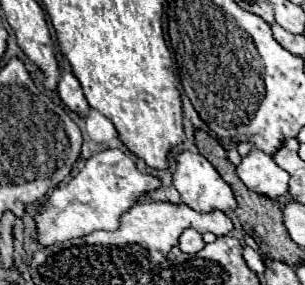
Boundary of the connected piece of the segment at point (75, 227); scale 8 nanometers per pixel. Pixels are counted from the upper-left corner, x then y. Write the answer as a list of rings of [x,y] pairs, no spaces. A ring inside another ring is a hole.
[[[101,150],[97,154],[93,154],[89,160],[85,160],[85,166],[79,170],[79,174],[75,178],[71,178],[67,184],[61,184],[57,188],[53,188],[45,200],[39,204],[39,212],[35,214],[35,224],[37,224],[37,232],[35,232],[35,240],[41,246],[49,246],[55,242],[63,242],[63,240],[71,240],[71,238],[79,238],[79,236],[87,236],[89,232],[95,230],[115,230],[119,228],[119,218],[123,212],[127,212],[133,204],[137,204],[137,198],[141,194],[147,194],[151,190],[157,190],[161,186],[161,182],[149,174],[143,174],[135,168],[135,162],[121,150]]]

